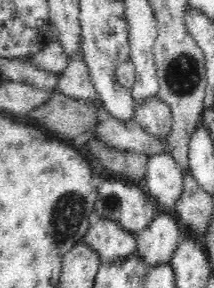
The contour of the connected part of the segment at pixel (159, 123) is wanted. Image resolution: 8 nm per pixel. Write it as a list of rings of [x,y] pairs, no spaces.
[[[158,95],[144,99],[134,111],[134,120],[147,130],[147,133],[168,141],[172,128],[171,108]]]

